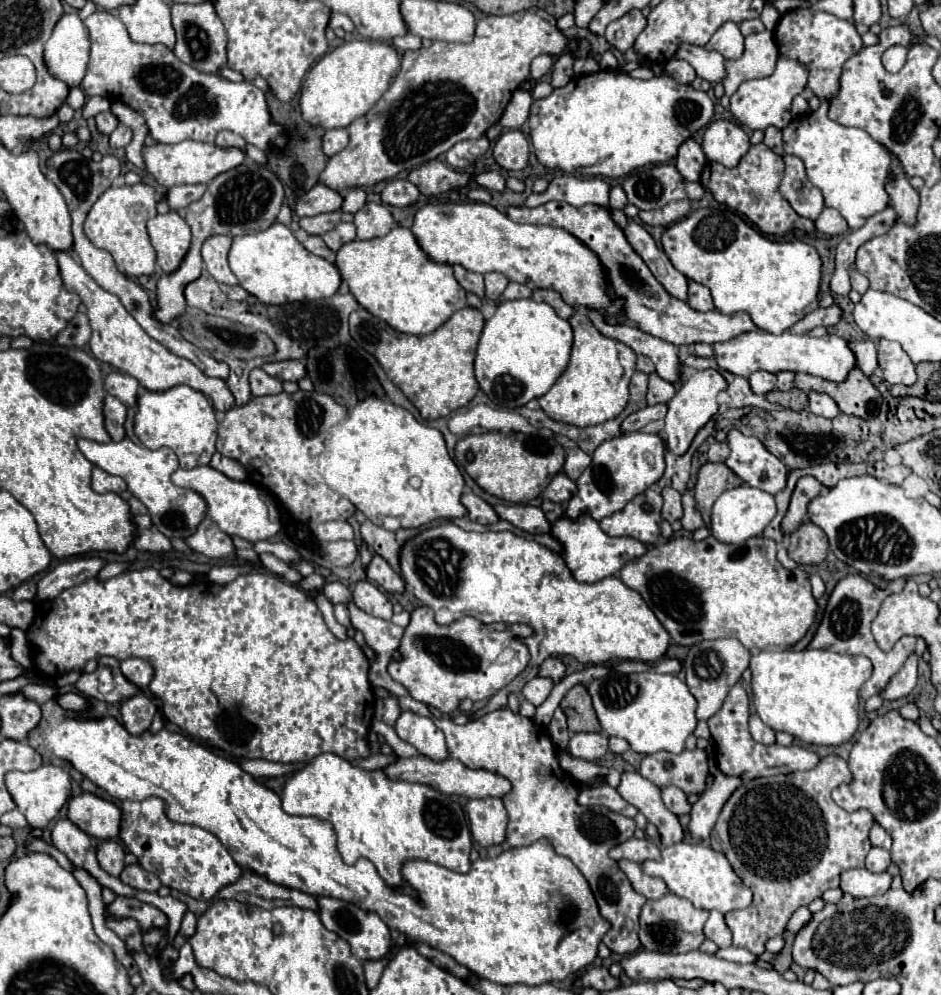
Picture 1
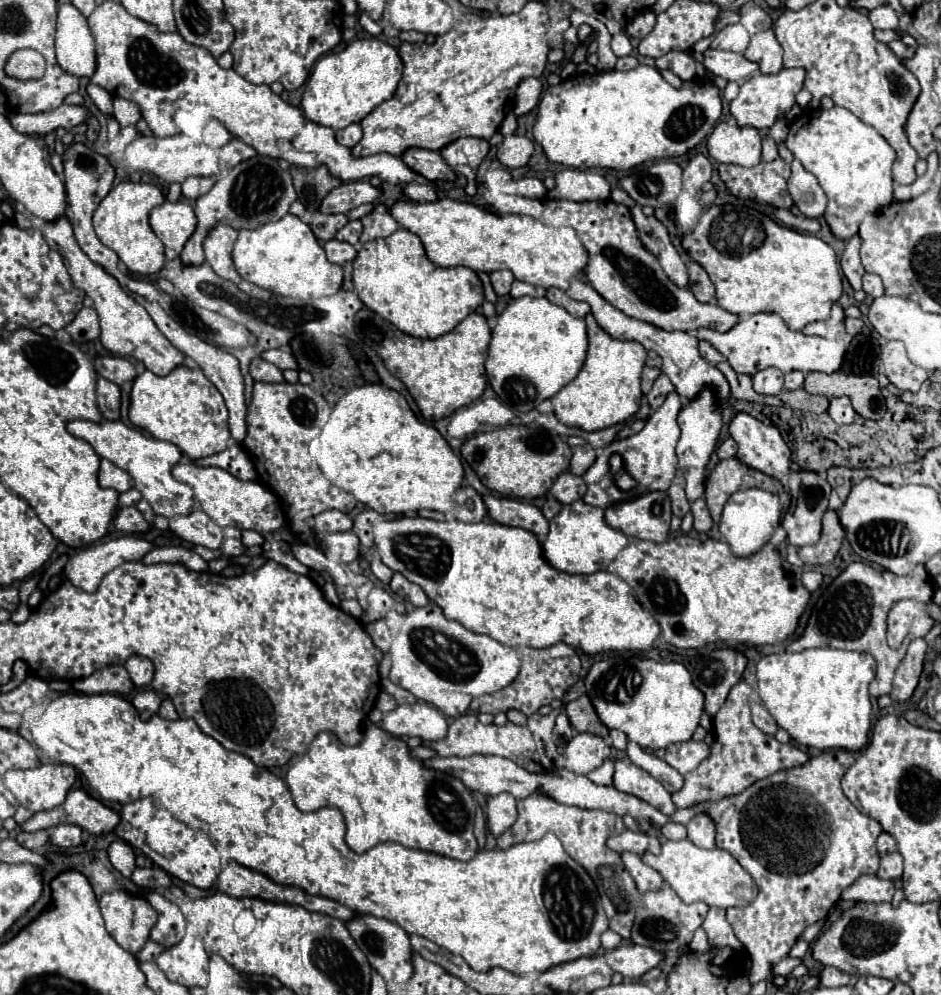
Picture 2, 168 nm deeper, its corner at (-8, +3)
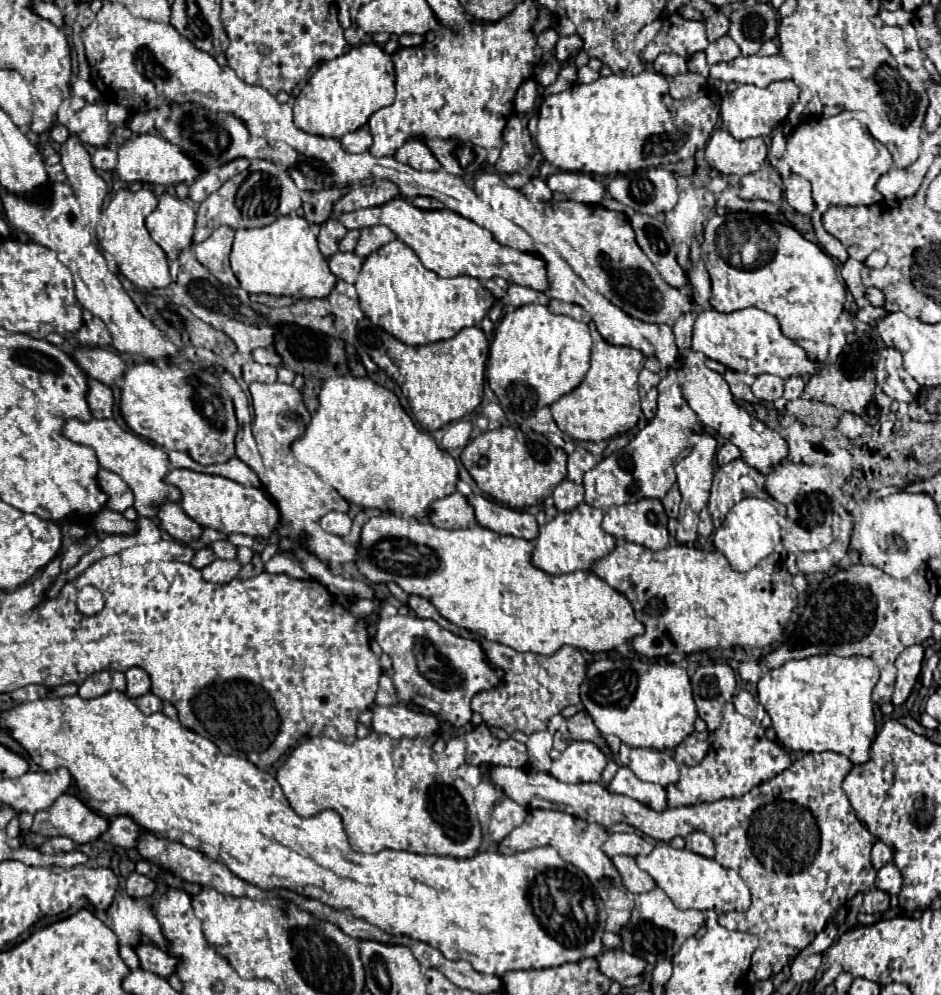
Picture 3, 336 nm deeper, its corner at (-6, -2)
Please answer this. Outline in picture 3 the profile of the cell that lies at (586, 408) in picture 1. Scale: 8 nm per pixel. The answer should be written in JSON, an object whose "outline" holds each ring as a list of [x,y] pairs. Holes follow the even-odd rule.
{"outline":[[[589,325],[593,337],[591,367],[583,383],[555,401],[549,409],[555,425],[575,441],[603,441],[629,431],[641,417],[639,393],[637,393],[637,375],[645,365],[645,355],[631,347],[607,345],[597,333],[595,325]]]}

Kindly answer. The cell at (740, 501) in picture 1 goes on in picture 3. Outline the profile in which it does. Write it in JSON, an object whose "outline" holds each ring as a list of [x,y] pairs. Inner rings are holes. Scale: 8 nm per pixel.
{"outline":[[[745,497],[745,501],[733,505],[723,525],[713,533],[715,549],[725,557],[727,565],[737,573],[753,569],[761,559],[773,553],[773,547],[779,541],[781,541],[781,527],[777,523],[777,511],[769,499],[757,499],[757,497]]]}

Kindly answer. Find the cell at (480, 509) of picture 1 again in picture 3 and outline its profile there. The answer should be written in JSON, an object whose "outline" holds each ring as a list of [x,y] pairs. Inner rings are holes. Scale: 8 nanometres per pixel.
{"outline":[[[457,491],[433,501],[429,505],[429,519],[435,527],[443,529],[459,529],[475,523],[473,509],[469,509],[469,501]]]}

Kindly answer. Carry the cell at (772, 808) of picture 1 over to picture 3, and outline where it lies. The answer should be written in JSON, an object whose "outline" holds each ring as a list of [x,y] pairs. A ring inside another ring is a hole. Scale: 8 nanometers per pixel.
{"outline":[[[807,753],[801,759],[795,759],[781,775],[757,785],[743,797],[737,799],[717,799],[711,803],[687,805],[687,807],[665,807],[663,811],[653,811],[643,803],[615,795],[603,789],[597,783],[575,783],[567,785],[557,781],[549,773],[537,771],[523,771],[517,767],[485,767],[485,765],[467,765],[463,763],[455,773],[467,781],[469,785],[479,785],[485,777],[493,779],[493,783],[505,793],[505,797],[517,801],[517,805],[525,809],[549,809],[561,811],[581,821],[599,823],[599,825],[613,825],[613,823],[627,823],[633,829],[641,831],[655,841],[671,841],[673,837],[687,837],[693,831],[701,831],[709,835],[717,847],[717,855],[713,857],[721,867],[735,869],[743,881],[751,887],[753,903],[747,911],[729,911],[717,917],[717,923],[725,929],[737,929],[753,933],[761,945],[755,949],[751,959],[751,971],[757,979],[771,979],[773,975],[781,973],[787,963],[791,963],[799,953],[813,941],[813,937],[823,931],[829,923],[833,923],[835,915],[855,897],[855,893],[869,893],[875,883],[877,871],[871,867],[869,851],[877,843],[877,839],[859,825],[841,783],[845,775],[853,769],[849,759],[837,753]]]}

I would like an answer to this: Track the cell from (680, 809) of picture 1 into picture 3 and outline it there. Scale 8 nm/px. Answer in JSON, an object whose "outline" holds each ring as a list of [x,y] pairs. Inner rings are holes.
{"outline":[[[619,745],[617,765],[627,767],[637,779],[661,787],[675,783],[679,777],[679,765],[675,757],[657,749],[629,749]]]}

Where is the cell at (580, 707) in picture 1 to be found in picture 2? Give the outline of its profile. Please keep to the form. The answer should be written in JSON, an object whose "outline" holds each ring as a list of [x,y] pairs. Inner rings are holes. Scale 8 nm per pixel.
{"outline":[[[581,694],[577,700],[571,700],[565,706],[565,712],[569,716],[571,726],[577,732],[591,732],[591,734],[609,738],[609,730],[599,720],[599,716],[597,716],[597,712],[595,712],[595,708],[591,704],[591,698],[587,694]]]}

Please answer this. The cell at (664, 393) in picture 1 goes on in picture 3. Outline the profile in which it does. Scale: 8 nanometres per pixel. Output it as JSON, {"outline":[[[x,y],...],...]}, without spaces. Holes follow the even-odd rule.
{"outline":[[[651,389],[651,391],[645,395],[645,399],[641,401],[641,407],[643,407],[645,419],[651,421],[653,415],[655,415],[655,411],[657,411],[657,389]]]}

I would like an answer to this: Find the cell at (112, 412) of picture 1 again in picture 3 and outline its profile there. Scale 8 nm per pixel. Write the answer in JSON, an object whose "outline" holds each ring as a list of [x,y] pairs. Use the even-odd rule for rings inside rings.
{"outline":[[[87,379],[87,403],[89,403],[89,411],[93,415],[99,415],[101,411],[107,411],[109,405],[111,405],[111,395],[109,395],[109,389],[95,381],[95,379]]]}

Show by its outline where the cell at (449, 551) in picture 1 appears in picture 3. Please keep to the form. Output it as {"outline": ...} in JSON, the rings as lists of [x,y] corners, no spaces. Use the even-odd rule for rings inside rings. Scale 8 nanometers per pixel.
{"outline":[[[397,515],[369,517],[361,525],[361,541],[357,545],[355,567],[369,583],[395,583],[407,595],[419,595],[457,625],[469,629],[489,641],[503,643],[519,653],[553,655],[561,645],[573,645],[589,653],[611,651],[621,643],[629,643],[635,635],[643,633],[643,625],[635,619],[633,609],[625,595],[611,589],[589,571],[573,571],[565,575],[547,575],[531,567],[529,557],[533,543],[511,535],[499,535],[481,525],[465,529],[439,529],[431,523],[409,521]]]}

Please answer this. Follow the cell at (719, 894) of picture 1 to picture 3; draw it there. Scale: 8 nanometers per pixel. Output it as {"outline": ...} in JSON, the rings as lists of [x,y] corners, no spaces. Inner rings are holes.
{"outline":[[[659,843],[649,855],[633,857],[635,865],[649,873],[655,885],[673,901],[679,909],[697,909],[697,911],[745,911],[751,905],[751,893],[741,875],[733,869],[723,869],[713,859],[691,853],[689,849],[673,849],[669,843]]]}

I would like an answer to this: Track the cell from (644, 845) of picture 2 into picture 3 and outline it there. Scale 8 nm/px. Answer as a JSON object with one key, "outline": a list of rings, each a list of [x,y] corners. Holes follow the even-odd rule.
{"outline":[[[611,833],[609,839],[601,845],[601,851],[611,859],[615,855],[649,855],[653,845],[635,833]]]}

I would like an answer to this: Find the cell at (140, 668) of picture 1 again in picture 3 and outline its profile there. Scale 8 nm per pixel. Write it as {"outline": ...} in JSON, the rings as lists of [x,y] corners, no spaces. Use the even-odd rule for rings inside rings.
{"outline":[[[131,667],[125,671],[125,677],[127,677],[127,695],[131,699],[137,699],[141,695],[145,695],[149,689],[151,689],[151,679],[149,675],[139,669],[139,667]]]}

